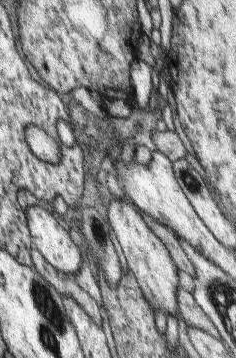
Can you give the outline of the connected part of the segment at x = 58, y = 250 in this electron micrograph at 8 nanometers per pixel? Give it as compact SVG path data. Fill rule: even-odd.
M31 205L26 207L24 214L28 230L31 230L32 244L36 246L42 258L52 268L66 275L75 275L86 258L78 251L68 231L58 224L53 213L50 214L42 206Z

